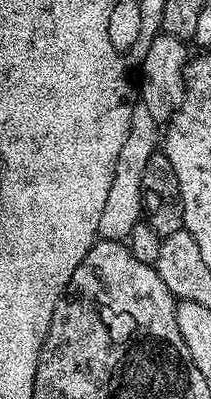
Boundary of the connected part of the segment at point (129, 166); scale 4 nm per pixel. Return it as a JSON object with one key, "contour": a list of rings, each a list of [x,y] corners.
{"contour":[[[142,106],[133,107],[130,134],[122,146],[122,154],[118,154],[118,166],[114,170],[114,182],[110,186],[110,194],[106,197],[106,210],[102,210],[99,235],[106,240],[127,241],[136,224],[141,223],[144,209],[143,175],[146,162],[152,152],[158,148],[158,125],[150,118],[150,110]]]}

